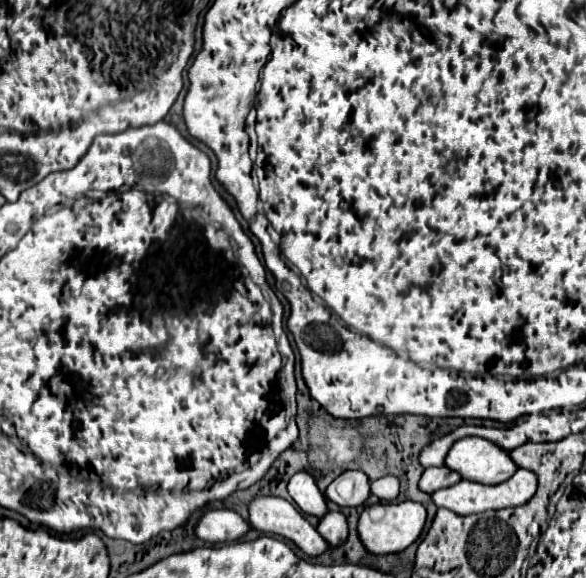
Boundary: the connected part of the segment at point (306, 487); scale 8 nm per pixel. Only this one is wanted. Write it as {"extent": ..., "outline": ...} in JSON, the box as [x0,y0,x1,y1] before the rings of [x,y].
{"extent":[289,472,327,518],"outline":[[[297,472],[291,476],[289,496],[305,514],[313,514],[313,516],[321,518],[327,512],[325,496],[319,492],[317,484],[313,482],[313,478],[307,472]]]}

